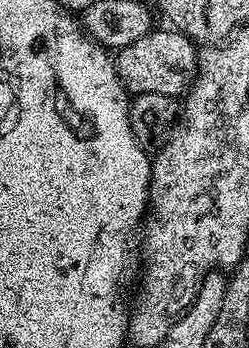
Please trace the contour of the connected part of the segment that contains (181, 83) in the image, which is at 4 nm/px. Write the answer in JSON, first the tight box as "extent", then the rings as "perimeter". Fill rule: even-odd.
{"extent":[116,31,198,98],"perimeter":[[[168,31],[148,32],[143,38],[139,38],[139,42],[131,42],[131,46],[116,53],[117,72],[121,75],[122,84],[130,93],[158,92],[164,96],[181,98],[189,91],[197,75],[198,49],[193,49],[196,48],[194,41],[184,32]]]}

